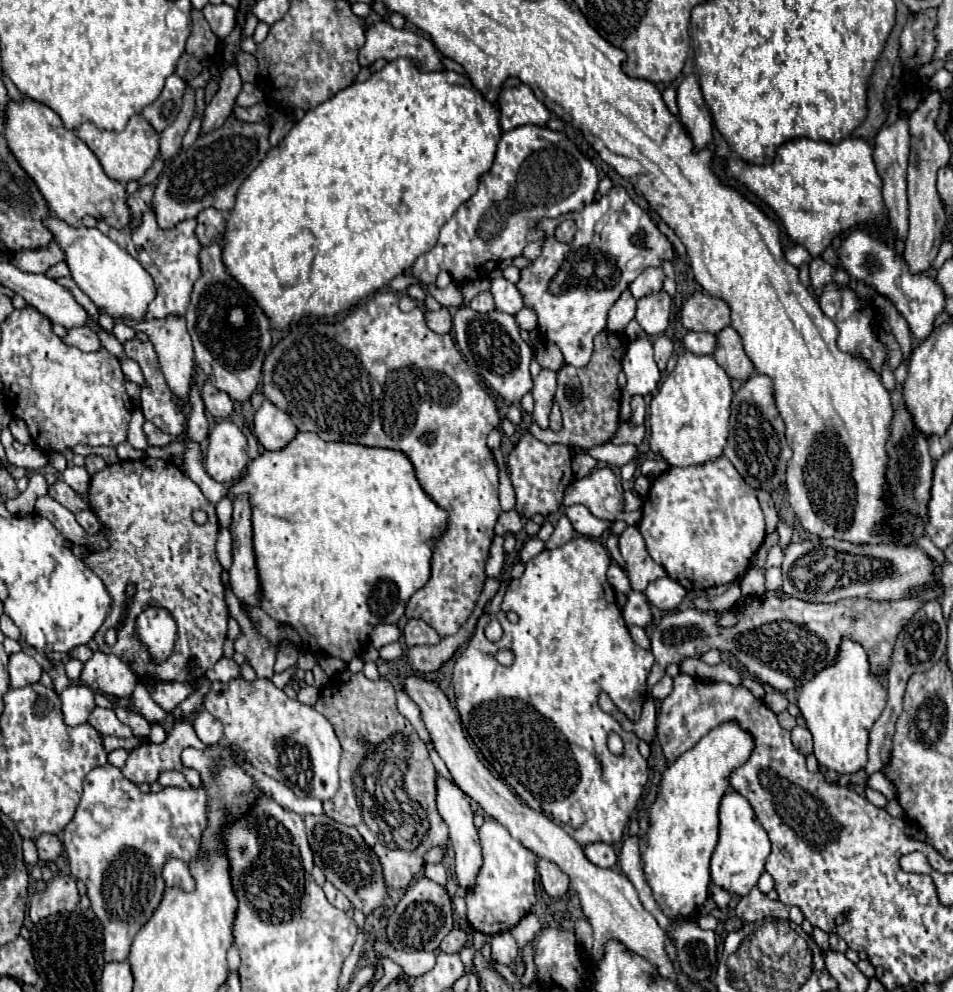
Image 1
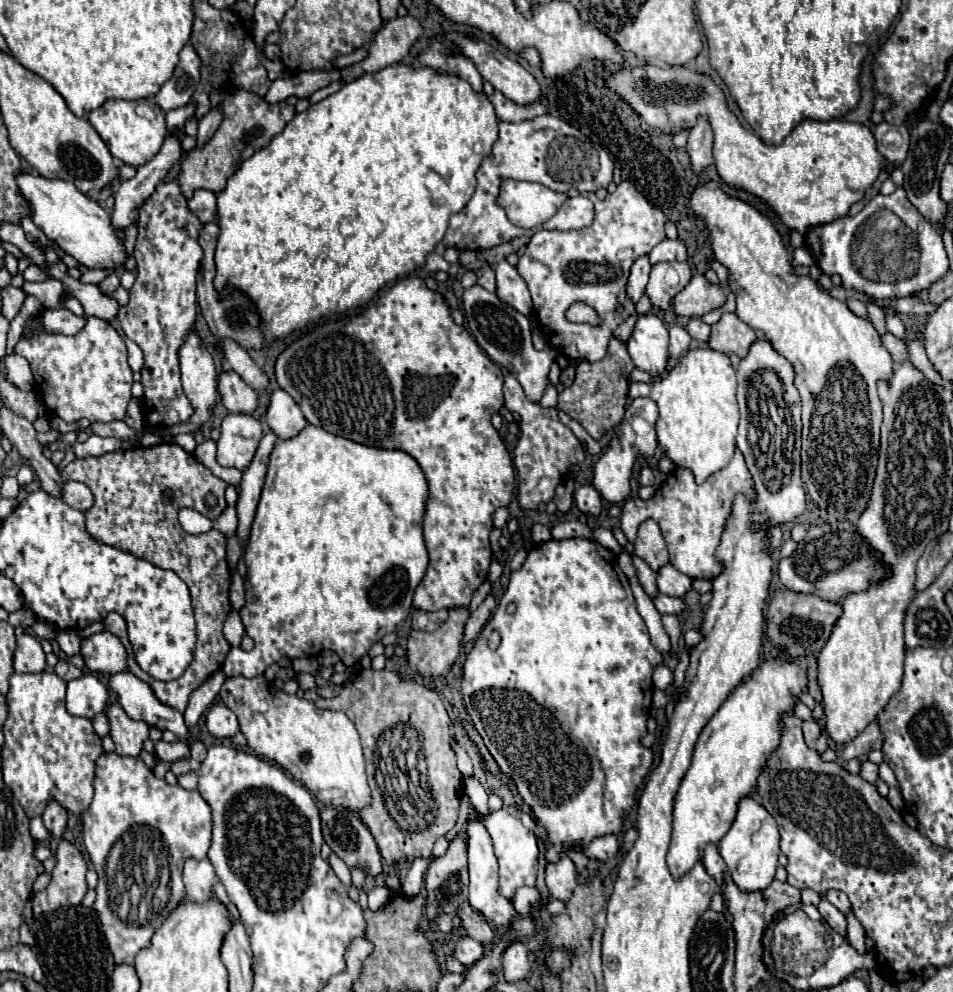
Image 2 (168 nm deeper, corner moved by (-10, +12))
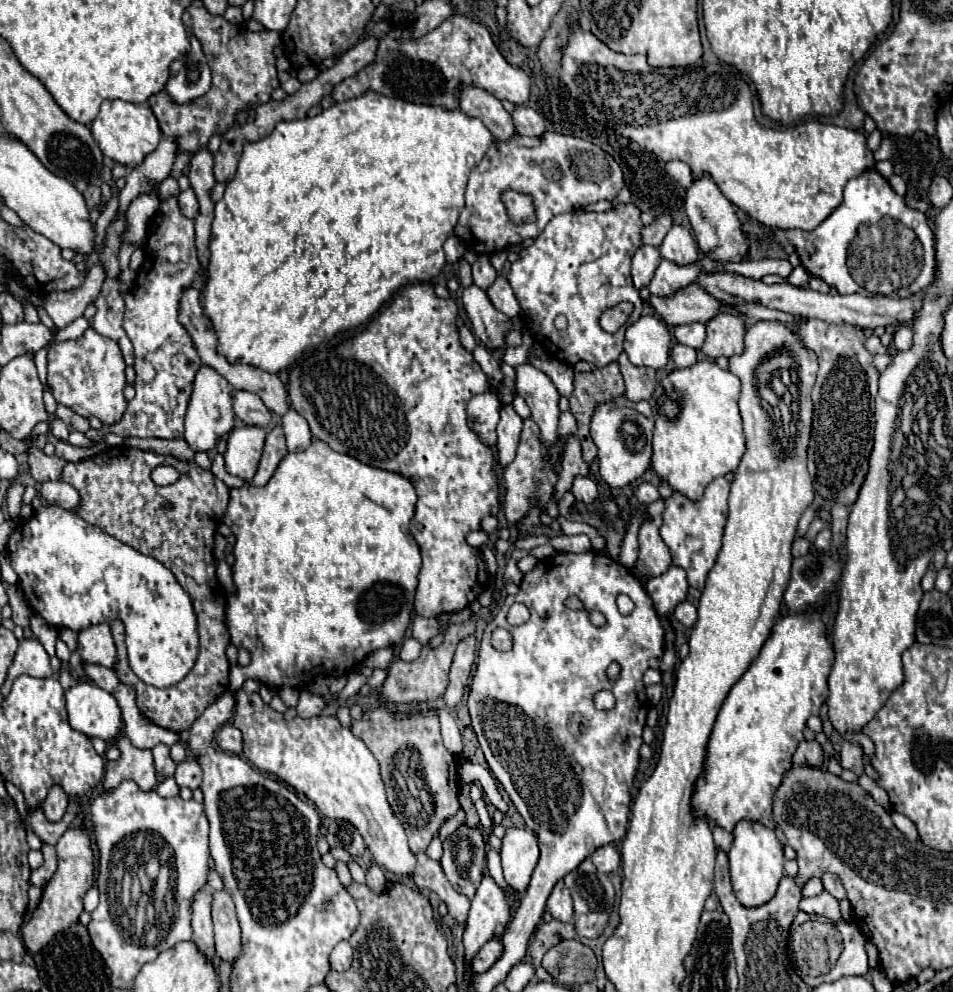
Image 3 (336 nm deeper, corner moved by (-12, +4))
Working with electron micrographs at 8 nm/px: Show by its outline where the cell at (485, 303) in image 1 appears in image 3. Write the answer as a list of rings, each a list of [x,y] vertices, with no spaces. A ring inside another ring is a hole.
[[[478,256],[478,260],[472,264],[472,276],[474,276],[474,284],[482,290],[488,290],[492,286],[492,282],[496,280],[496,270],[492,268],[492,264],[488,262],[486,256]]]

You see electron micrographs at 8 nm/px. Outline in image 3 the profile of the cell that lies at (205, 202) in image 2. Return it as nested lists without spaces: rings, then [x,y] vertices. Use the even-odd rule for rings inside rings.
[[[188,188],[186,192],[180,192],[180,194],[178,194],[178,204],[180,204],[182,214],[184,214],[184,216],[188,216],[190,220],[192,220],[192,218],[196,218],[196,216],[198,216],[198,212],[200,212],[198,198],[196,198],[196,194],[194,194],[194,190],[192,190],[192,188]]]

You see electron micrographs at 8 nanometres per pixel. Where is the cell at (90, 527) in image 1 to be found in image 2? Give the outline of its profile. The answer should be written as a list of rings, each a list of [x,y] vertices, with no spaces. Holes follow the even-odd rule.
[[[64,482],[62,486],[62,502],[70,508],[86,512],[94,504],[94,496],[90,488],[82,482]]]

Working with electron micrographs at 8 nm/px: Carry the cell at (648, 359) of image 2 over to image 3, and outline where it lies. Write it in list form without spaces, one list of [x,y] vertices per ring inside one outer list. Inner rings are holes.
[[[642,316],[636,324],[628,326],[624,352],[634,366],[660,370],[668,362],[670,344],[672,336],[668,332],[668,326],[654,316]]]

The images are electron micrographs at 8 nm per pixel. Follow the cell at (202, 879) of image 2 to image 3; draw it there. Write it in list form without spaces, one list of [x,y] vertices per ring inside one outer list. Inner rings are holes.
[[[208,886],[200,888],[194,894],[192,902],[192,940],[204,950],[204,954],[216,962],[216,952],[212,948],[214,944],[214,932],[212,932],[212,890]]]

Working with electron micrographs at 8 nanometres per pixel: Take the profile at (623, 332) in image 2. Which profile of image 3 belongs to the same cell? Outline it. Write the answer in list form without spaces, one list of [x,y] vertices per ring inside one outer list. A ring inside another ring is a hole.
[[[626,352],[620,354],[618,362],[620,362],[620,370],[624,376],[624,384],[626,384],[626,398],[630,402],[648,400],[656,386],[656,370],[632,366]]]

